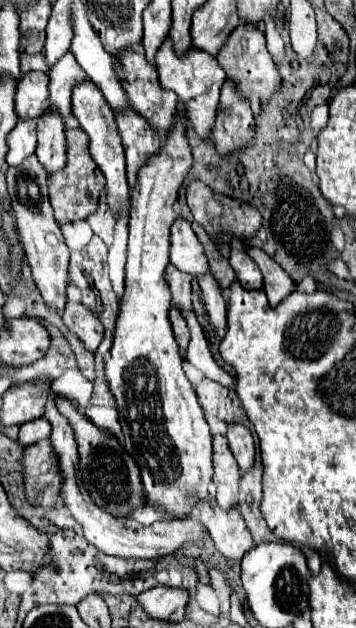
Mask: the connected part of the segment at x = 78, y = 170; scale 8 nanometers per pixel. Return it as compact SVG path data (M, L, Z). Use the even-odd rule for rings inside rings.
M67 128L67 166L61 172L55 172L49 180L49 198L55 210L57 222L71 222L79 218L87 218L97 210L99 192L105 186L105 178L101 170L95 166L93 158L89 156L89 138L81 128Z

